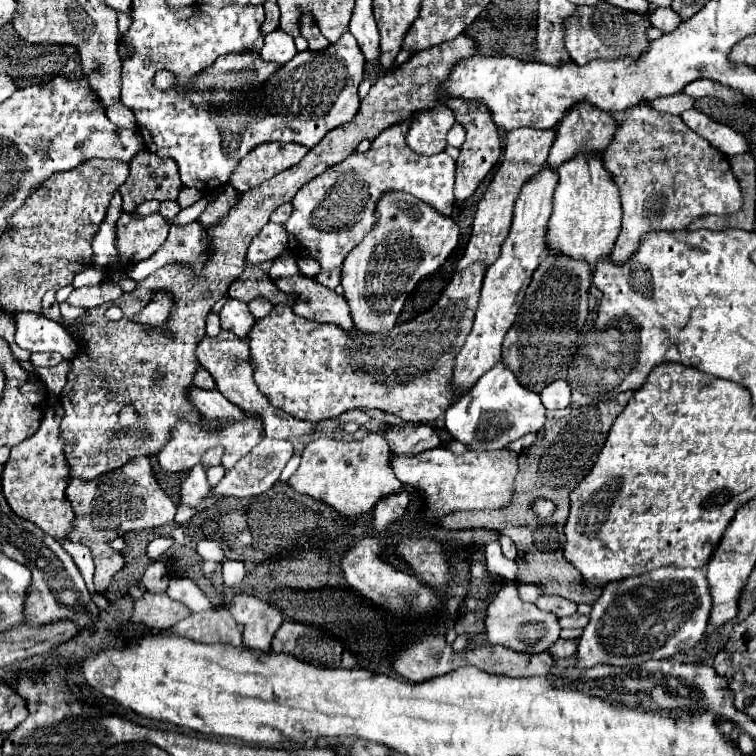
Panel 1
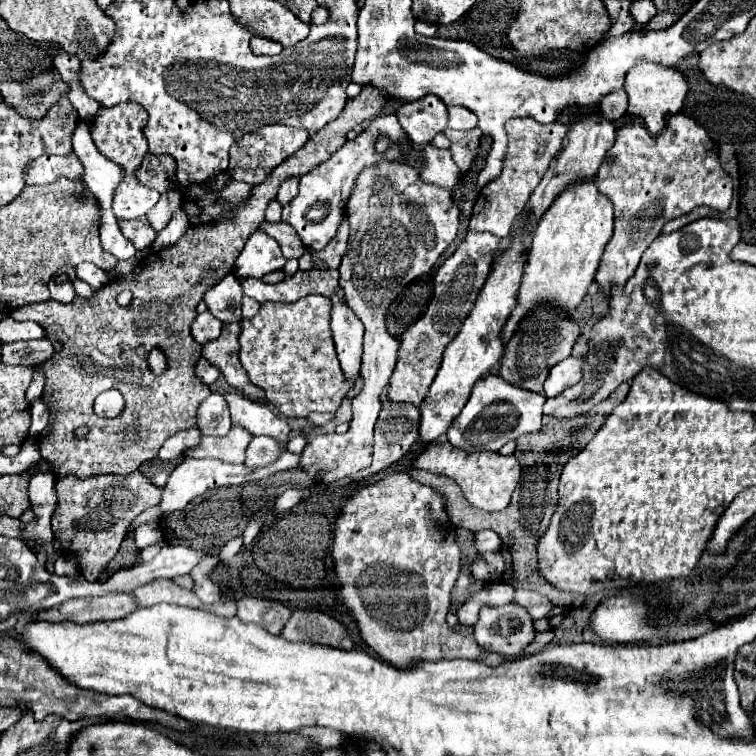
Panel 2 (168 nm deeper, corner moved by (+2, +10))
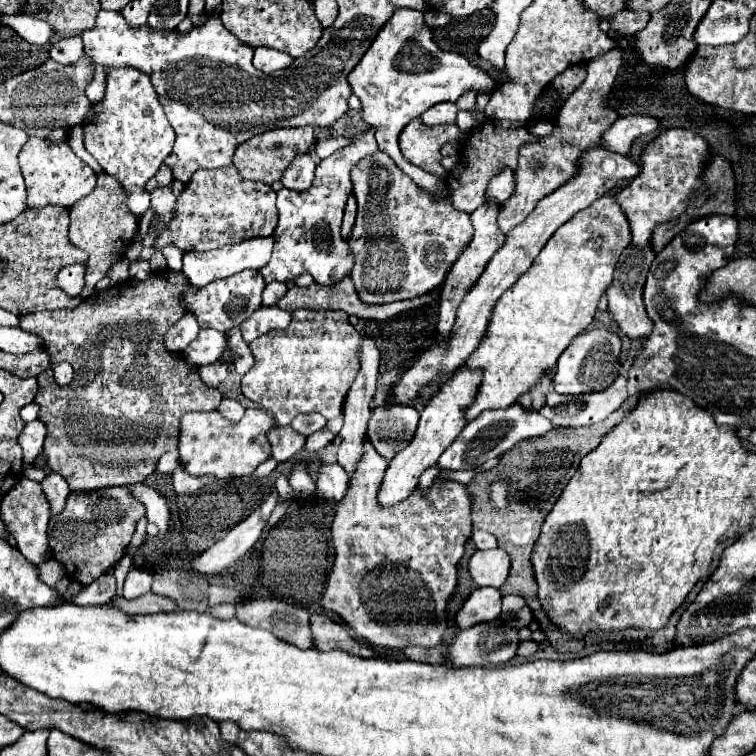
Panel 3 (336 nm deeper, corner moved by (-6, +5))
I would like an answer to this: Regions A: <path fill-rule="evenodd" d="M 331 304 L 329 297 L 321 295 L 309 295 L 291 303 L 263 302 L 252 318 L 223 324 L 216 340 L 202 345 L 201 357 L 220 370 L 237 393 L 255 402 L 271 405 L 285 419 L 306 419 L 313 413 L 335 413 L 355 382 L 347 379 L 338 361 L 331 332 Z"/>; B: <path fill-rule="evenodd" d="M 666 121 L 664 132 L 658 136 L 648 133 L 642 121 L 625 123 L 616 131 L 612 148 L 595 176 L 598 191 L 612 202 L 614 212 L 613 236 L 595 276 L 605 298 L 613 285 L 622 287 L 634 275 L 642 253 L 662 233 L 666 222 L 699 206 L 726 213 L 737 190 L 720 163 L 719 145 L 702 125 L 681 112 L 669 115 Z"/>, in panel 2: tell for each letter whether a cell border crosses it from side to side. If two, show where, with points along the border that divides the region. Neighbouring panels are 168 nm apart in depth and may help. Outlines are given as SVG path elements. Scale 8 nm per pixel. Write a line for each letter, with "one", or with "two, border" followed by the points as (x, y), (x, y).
A: two, border (238, 322), (240, 326), (238, 337), (239, 362), (250, 380), (264, 392), (269, 404)
B: one

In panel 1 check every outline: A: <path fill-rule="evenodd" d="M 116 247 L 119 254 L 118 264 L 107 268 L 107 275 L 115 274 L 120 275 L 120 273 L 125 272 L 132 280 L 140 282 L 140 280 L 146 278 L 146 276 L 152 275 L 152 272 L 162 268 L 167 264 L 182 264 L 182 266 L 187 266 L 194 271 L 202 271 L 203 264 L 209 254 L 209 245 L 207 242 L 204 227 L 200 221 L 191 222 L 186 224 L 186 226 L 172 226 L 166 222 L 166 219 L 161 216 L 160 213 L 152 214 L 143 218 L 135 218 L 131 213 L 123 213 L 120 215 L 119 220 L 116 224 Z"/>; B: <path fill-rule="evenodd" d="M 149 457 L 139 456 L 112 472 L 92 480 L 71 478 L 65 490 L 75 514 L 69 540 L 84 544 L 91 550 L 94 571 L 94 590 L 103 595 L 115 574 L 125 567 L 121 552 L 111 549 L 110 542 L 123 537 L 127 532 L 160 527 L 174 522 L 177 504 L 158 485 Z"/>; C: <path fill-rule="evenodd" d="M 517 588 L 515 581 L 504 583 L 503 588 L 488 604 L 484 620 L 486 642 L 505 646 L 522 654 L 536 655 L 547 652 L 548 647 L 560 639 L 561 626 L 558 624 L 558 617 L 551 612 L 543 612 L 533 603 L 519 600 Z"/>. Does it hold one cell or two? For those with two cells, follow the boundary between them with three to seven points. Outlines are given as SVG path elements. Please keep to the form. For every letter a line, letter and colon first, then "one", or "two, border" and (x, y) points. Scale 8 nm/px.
A: two, border (169, 227), (165, 241), (152, 255), (131, 263), (123, 271)
B: one
C: one

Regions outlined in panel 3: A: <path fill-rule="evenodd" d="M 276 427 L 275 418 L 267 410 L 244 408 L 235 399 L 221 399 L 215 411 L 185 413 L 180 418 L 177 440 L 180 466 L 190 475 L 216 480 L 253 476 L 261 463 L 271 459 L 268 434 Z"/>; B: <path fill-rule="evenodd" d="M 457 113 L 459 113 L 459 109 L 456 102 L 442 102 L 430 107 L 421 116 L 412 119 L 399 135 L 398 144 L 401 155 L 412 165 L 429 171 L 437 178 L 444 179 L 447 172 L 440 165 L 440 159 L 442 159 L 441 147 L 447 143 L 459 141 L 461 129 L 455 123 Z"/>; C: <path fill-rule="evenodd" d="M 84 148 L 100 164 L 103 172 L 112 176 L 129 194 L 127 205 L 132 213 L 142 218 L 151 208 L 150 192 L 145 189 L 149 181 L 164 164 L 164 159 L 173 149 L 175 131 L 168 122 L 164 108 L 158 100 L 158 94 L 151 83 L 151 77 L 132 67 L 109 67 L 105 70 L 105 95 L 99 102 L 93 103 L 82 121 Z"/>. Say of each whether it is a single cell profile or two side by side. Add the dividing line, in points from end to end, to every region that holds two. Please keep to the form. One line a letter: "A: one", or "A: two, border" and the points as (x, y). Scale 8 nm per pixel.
A: two, border (245, 408), (243, 414), (238, 419), (227, 418), (216, 410)
B: two, border (420, 116), (419, 118), (425, 124), (454, 122)
C: one

